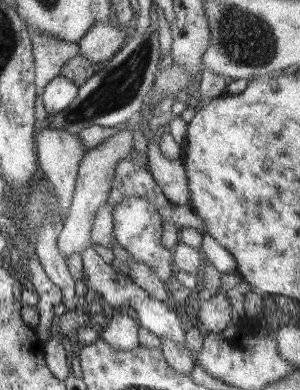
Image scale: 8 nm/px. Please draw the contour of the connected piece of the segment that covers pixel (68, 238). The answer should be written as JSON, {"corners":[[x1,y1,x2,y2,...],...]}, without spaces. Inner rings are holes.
{"corners":[[123,126,117,128,116,134,90,148,80,160,71,203,55,240,57,249,64,259,74,252,81,254,85,248,91,245,90,233,94,215,107,200,116,163,127,158,128,152,132,150,131,133,132,130,127,131]]}

